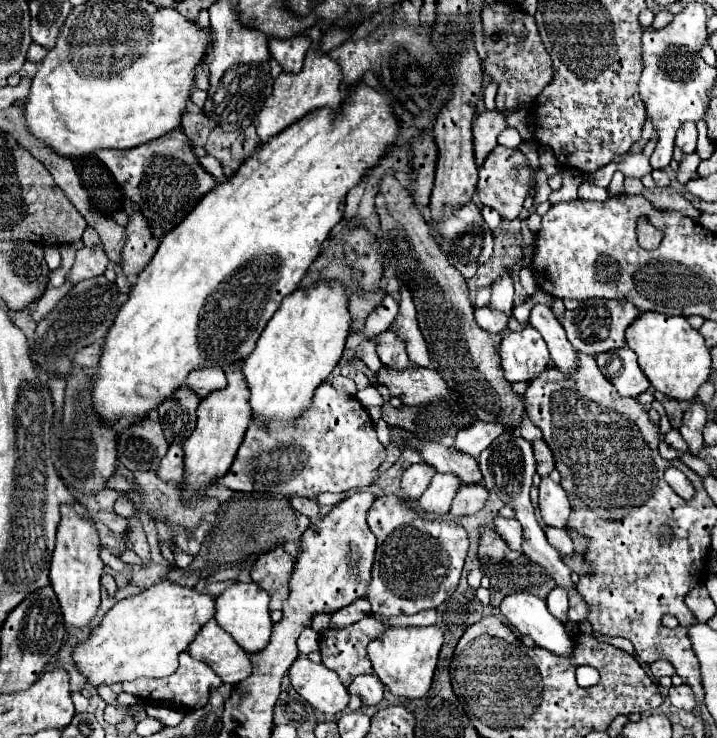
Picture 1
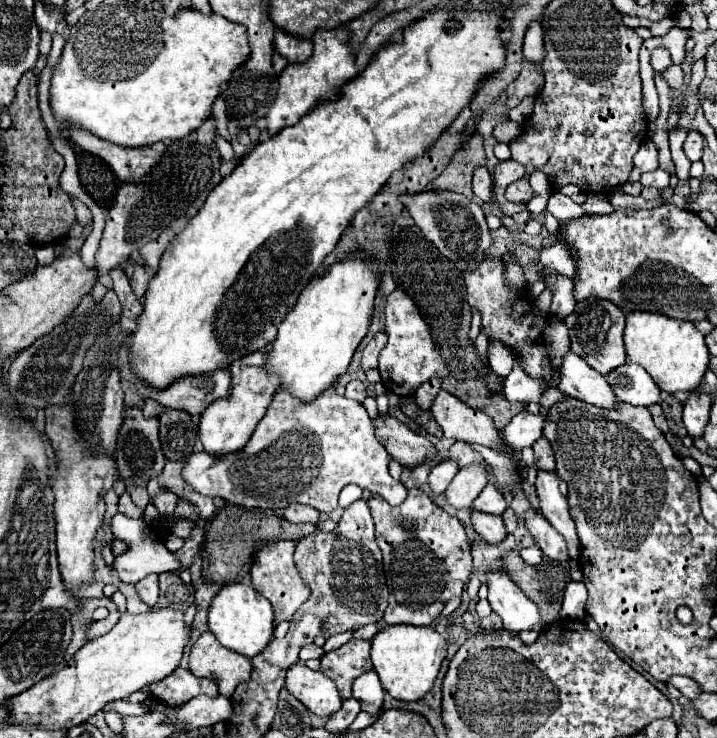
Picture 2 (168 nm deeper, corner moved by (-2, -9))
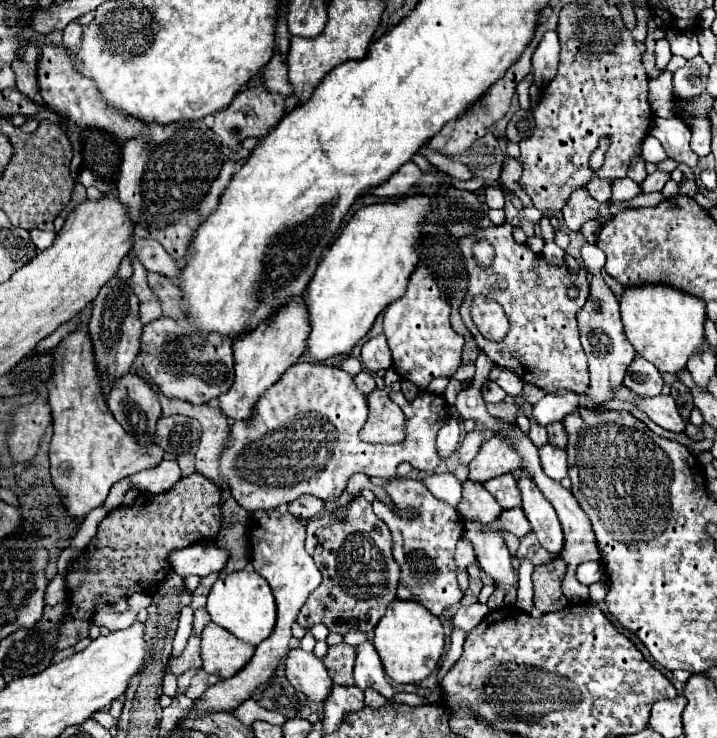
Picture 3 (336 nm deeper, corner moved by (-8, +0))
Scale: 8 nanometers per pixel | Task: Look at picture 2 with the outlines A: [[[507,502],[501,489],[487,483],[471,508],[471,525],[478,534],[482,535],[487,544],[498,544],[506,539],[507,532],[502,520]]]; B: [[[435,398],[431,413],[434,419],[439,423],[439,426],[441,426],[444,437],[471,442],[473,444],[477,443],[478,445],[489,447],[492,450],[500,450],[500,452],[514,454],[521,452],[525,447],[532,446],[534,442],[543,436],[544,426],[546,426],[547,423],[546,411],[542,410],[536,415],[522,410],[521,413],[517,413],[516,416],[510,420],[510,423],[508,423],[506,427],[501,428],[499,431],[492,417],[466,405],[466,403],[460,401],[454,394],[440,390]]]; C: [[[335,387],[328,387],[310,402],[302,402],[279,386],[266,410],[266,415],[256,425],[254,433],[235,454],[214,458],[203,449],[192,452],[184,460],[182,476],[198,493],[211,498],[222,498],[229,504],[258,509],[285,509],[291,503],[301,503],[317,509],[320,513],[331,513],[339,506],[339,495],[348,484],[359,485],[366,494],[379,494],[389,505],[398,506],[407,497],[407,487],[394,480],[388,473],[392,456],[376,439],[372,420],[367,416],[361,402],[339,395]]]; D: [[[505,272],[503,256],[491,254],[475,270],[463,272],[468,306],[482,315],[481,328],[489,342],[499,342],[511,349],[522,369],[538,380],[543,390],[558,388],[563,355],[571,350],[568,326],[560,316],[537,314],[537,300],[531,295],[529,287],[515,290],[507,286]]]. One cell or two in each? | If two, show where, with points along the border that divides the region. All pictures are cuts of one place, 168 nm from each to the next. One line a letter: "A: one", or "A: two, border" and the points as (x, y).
A: two, border (471, 509), (490, 512), (500, 516)
B: two, border (500, 431), (499, 438), (515, 452)
C: one
D: one

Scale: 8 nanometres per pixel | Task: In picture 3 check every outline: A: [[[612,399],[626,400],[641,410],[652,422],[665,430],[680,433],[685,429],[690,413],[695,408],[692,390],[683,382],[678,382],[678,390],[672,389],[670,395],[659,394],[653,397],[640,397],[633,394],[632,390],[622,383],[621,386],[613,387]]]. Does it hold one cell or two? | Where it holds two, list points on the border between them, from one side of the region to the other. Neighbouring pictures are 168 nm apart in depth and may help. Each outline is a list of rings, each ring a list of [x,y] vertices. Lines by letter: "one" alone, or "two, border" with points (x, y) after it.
A: two, border (668, 395), (674, 401), (678, 413), (686, 421)

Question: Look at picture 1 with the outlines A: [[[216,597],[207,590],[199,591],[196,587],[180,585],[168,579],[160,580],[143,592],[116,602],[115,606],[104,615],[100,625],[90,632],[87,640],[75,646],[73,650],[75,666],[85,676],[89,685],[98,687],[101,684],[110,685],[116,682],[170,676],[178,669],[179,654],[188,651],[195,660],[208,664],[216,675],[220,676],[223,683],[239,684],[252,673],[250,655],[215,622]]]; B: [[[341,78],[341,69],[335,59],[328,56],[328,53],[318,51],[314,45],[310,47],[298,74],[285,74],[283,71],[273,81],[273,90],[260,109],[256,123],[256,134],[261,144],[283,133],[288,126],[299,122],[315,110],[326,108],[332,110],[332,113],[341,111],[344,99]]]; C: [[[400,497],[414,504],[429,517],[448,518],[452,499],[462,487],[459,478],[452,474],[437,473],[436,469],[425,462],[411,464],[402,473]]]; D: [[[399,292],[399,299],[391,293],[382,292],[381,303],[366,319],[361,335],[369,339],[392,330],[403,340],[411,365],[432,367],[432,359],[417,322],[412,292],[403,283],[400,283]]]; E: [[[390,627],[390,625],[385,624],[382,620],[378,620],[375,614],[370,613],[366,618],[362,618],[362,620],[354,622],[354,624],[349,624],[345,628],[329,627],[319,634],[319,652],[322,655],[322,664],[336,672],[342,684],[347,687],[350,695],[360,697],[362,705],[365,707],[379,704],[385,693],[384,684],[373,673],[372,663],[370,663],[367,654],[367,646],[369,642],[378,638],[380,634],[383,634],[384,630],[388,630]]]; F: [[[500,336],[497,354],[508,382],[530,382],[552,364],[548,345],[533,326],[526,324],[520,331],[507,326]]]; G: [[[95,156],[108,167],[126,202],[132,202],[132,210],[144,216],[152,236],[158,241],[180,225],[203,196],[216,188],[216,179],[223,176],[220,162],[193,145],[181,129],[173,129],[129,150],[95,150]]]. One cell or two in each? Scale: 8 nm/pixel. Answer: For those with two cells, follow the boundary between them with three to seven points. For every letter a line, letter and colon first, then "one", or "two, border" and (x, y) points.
A: two, border (213, 619), (209, 620), (195, 634), (187, 650)
B: one
C: two, border (437, 473), (429, 481), (415, 503)
D: two, border (399, 299), (397, 313), (388, 329)
E: two, border (373, 673), (357, 675), (346, 686)
F: one
G: two, border (193, 145), (192, 147), (195, 150), (199, 163), (215, 179)

